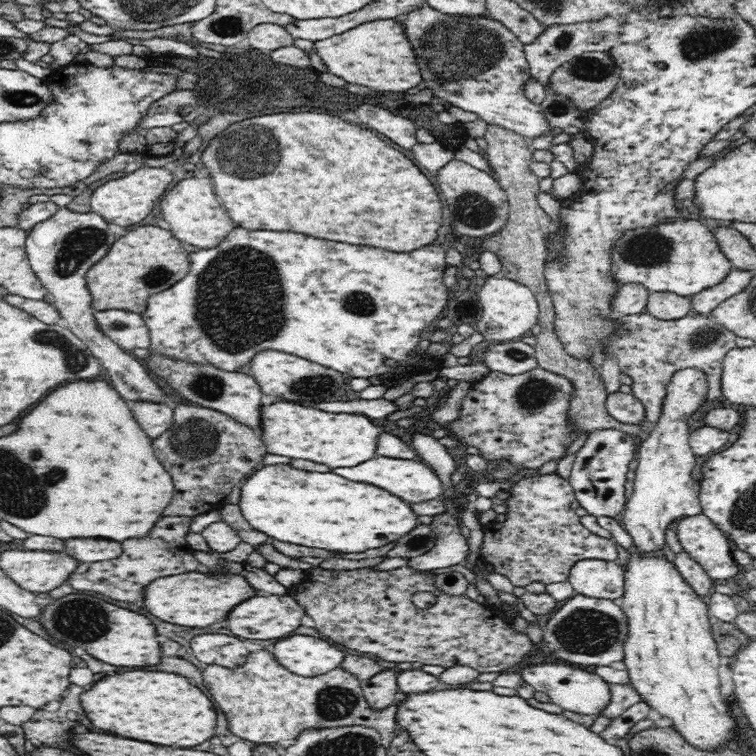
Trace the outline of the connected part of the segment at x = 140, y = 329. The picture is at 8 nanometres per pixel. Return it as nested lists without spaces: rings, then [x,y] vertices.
[[[124,310],[94,311],[96,327],[118,347],[132,354],[135,348],[149,349],[150,335],[141,314]]]

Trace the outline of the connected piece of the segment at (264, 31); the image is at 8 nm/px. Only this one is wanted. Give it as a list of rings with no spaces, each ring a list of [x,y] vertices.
[[[264,23],[252,28],[247,34],[246,42],[248,47],[263,53],[294,45],[290,33],[284,27],[272,23]]]

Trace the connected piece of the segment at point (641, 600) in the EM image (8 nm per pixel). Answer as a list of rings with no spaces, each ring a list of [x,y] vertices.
[[[632,547],[631,550],[632,556],[625,570],[624,596],[620,600],[629,630],[623,659],[629,684],[638,691],[640,700],[650,706],[650,709],[670,719],[672,721],[670,728],[680,733],[686,739],[686,743],[692,745],[694,749],[712,753],[729,749],[729,744],[740,737],[736,730],[736,722],[726,706],[728,700],[724,700],[720,695],[718,679],[720,654],[710,628],[706,603],[708,599],[699,598],[682,579],[676,567],[672,567],[665,557],[640,557],[636,548]]]

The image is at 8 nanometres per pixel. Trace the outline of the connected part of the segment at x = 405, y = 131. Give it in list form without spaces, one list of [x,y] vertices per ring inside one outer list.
[[[362,104],[356,108],[356,116],[360,124],[364,124],[370,130],[376,130],[386,136],[386,138],[396,142],[398,146],[411,150],[418,144],[417,126],[407,117],[398,116],[393,110],[379,108]]]

